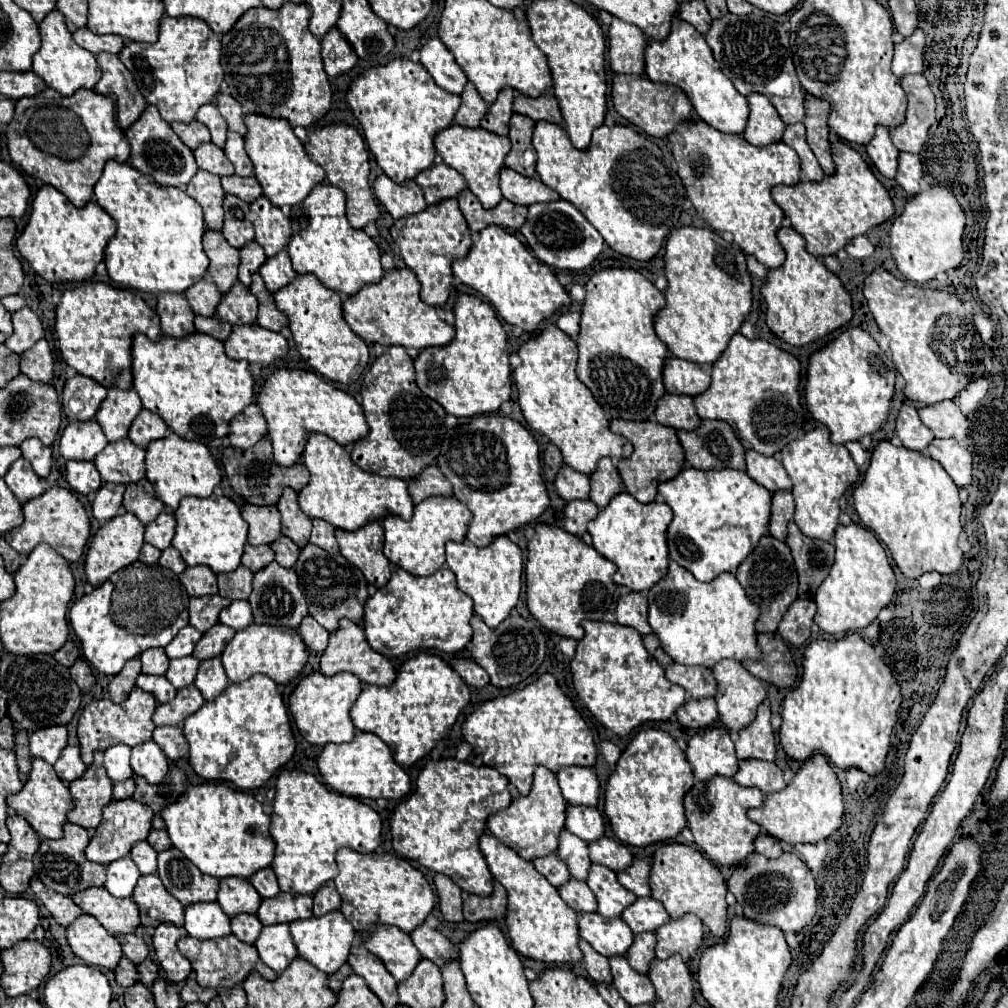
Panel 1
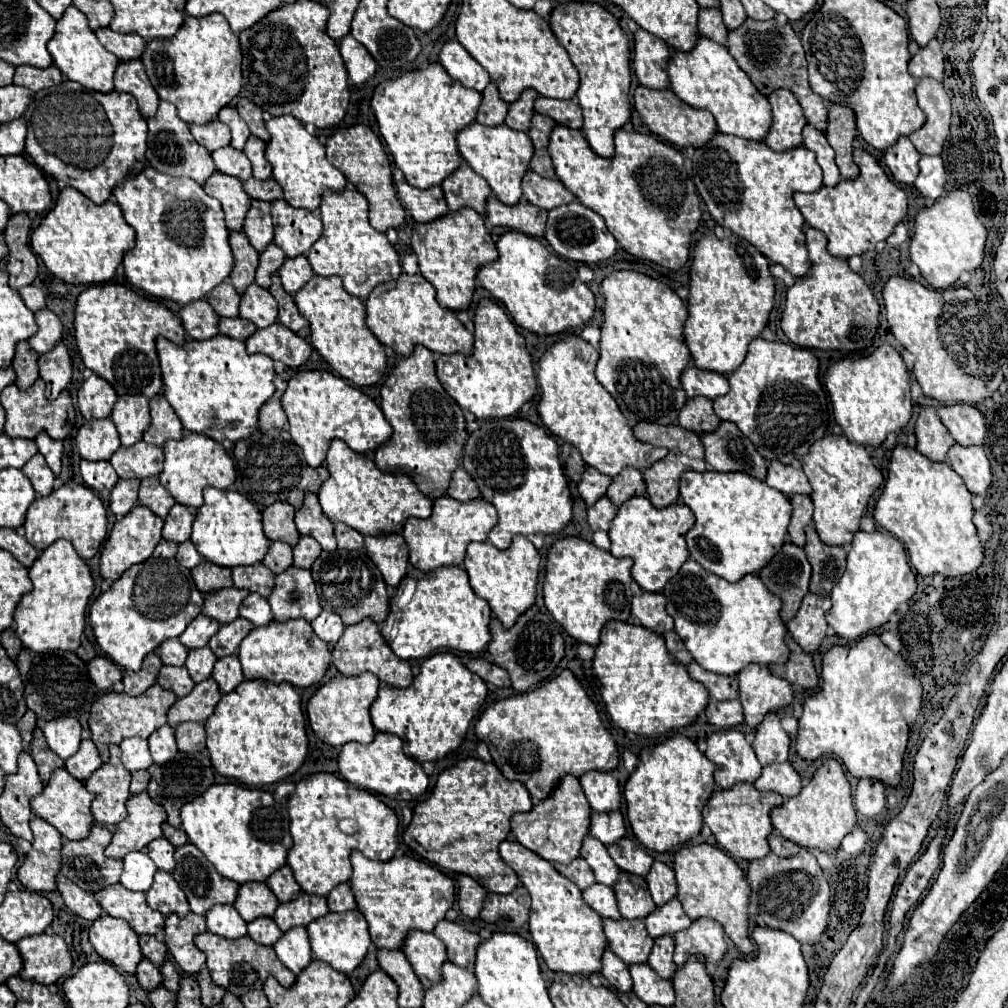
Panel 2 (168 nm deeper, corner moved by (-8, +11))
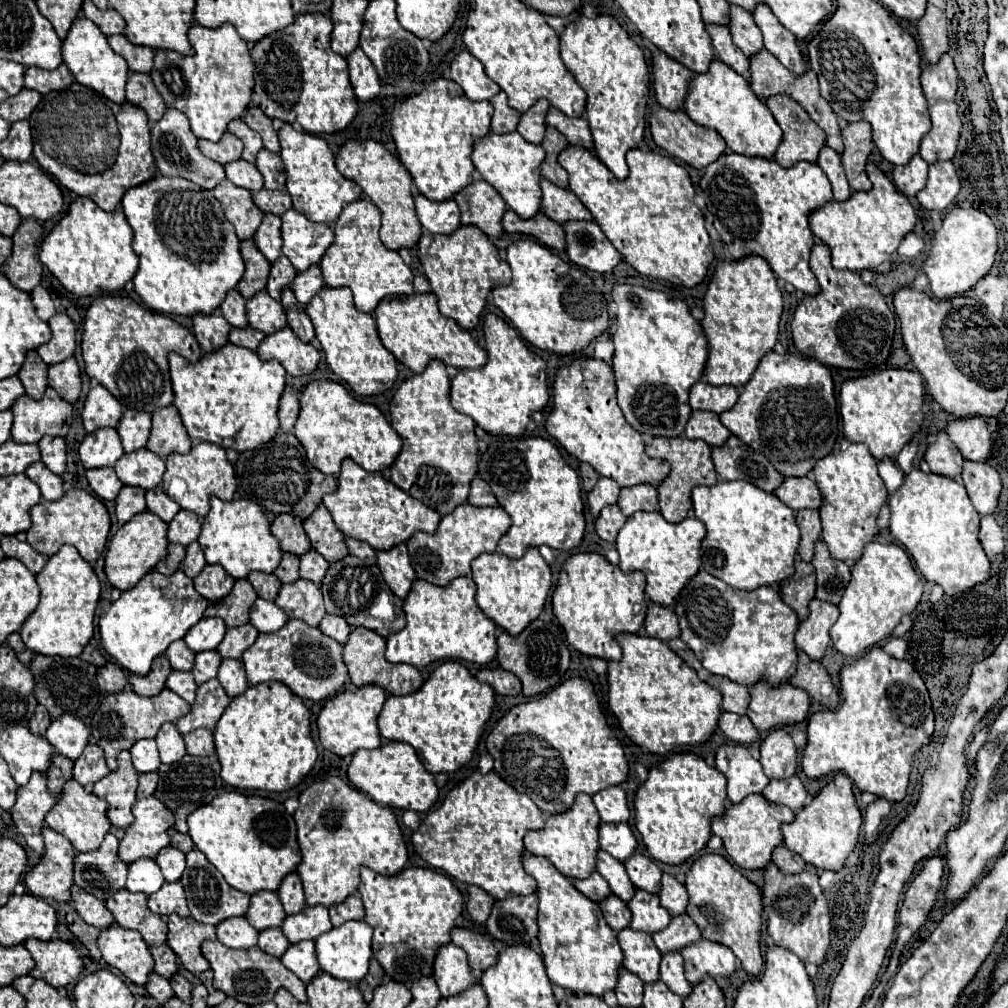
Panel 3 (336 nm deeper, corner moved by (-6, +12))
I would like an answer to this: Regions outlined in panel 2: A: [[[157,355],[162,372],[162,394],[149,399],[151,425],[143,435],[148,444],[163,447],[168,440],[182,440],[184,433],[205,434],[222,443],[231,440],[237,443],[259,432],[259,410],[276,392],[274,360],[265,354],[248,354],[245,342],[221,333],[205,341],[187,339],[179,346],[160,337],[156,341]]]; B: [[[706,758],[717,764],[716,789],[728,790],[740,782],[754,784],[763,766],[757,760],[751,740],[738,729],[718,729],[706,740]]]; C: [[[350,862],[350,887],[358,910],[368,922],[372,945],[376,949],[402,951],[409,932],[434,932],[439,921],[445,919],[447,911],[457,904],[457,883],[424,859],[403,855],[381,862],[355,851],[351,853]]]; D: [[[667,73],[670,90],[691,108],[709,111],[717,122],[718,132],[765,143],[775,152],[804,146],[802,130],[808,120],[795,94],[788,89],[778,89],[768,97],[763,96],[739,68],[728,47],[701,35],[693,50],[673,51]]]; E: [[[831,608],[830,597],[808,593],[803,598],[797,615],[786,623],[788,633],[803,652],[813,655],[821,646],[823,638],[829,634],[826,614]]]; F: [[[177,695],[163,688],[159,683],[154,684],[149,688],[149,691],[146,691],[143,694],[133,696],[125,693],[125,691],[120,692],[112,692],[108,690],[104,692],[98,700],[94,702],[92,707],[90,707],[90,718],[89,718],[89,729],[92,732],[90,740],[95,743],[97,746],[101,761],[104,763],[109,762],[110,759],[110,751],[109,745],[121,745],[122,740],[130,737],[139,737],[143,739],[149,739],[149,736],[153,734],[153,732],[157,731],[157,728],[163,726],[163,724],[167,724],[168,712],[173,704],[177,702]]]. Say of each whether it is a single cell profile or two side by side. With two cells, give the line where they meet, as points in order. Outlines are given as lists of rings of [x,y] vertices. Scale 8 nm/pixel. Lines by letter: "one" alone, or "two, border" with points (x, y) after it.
A: two, border (161, 394), (171, 406), (185, 431)
B: one
C: one
D: two, border (768, 97), (772, 120), (765, 136), (765, 142)
E: one
F: one

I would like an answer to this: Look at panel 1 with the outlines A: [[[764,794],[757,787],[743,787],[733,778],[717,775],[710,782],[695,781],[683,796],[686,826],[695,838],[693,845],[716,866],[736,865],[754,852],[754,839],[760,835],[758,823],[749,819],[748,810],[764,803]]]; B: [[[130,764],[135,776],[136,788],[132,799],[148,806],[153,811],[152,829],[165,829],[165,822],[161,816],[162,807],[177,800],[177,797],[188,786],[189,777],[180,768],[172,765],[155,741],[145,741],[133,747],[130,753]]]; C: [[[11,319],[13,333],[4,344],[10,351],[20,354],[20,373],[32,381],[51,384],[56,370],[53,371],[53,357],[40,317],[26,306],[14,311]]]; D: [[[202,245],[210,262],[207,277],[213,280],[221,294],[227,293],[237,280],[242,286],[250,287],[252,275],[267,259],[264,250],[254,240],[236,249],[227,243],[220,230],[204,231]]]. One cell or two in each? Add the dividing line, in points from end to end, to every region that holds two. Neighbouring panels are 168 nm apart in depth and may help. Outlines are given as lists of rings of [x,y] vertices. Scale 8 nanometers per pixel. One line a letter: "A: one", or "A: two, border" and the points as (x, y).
A: one
B: two, border (171, 764), (166, 774), (155, 784), (150, 783), (142, 776), (135, 777)
C: two, border (45, 337), (39, 338), (20, 354)
D: two, border (238, 249), (238, 264), (238, 279)

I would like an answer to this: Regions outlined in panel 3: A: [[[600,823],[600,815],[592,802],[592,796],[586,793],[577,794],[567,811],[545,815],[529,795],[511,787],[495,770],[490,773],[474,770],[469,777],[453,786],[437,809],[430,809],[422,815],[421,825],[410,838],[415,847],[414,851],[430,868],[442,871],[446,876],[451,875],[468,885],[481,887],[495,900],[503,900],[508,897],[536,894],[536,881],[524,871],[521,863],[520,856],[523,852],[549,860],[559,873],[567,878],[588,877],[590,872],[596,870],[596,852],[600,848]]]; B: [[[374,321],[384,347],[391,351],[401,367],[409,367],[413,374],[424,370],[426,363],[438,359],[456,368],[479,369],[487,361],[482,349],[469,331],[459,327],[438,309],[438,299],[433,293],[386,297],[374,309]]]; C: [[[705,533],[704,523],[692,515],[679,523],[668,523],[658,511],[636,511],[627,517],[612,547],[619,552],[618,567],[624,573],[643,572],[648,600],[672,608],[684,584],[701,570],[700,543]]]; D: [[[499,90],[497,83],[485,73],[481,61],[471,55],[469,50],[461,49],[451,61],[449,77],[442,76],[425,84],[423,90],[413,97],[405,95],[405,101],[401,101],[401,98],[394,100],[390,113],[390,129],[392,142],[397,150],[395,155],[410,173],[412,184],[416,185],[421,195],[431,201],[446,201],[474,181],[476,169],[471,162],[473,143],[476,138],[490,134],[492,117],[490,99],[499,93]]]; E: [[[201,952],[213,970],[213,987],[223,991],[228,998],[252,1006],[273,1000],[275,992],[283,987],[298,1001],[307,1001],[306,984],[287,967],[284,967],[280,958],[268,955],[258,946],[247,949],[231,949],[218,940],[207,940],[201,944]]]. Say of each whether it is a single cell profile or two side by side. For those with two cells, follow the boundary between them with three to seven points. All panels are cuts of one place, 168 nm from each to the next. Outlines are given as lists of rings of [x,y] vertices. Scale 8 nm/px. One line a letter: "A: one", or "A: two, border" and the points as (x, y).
A: two, border (546, 815), (541, 827), (529, 829), (523, 835), (524, 851)
B: one
C: one
D: two, border (448, 77), (469, 98), (489, 100)
E: one

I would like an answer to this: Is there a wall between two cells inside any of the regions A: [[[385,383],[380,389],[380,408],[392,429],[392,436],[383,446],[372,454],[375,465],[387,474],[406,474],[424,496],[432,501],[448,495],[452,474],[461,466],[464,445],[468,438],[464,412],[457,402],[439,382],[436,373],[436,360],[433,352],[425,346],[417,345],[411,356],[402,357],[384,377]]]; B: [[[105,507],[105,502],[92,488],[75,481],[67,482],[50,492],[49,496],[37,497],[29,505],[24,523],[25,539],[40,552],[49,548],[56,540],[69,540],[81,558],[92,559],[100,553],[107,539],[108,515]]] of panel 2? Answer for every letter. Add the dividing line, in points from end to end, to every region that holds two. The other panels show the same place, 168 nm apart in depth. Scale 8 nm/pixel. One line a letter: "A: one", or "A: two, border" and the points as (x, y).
A: one
B: one

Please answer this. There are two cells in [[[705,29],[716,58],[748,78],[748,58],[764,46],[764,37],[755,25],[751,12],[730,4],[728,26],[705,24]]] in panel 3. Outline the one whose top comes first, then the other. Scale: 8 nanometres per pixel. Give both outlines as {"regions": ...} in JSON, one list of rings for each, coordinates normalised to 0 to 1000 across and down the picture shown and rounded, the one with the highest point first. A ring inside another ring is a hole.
{"regions":[[[[723,5],[723,31],[726,41],[733,46],[740,57],[745,57],[751,50],[756,50],[758,37],[753,27],[749,25],[745,12],[735,6]]],[[[699,24],[699,29],[705,39],[710,58],[721,63],[722,66],[729,68],[733,74],[742,77],[742,57],[727,43],[722,26]]]]}

